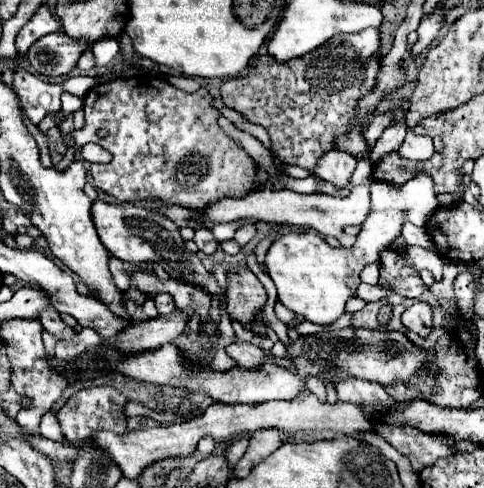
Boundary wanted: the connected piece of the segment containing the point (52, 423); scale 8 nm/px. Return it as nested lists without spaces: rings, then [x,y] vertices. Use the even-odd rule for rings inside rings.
[[[46,413],[42,417],[42,423],[40,423],[40,433],[52,441],[64,441],[64,435],[62,435],[62,429],[60,429],[60,423],[56,419],[54,413]]]

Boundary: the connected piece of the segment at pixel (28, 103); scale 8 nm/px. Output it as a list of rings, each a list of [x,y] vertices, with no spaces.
[[[18,67],[14,71],[14,91],[22,103],[22,109],[34,125],[38,125],[48,113],[60,111],[62,85],[44,83],[40,77],[32,75],[28,69]]]

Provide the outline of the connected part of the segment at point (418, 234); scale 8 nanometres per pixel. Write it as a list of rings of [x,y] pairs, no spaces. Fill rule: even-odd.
[[[404,223],[402,237],[404,237],[406,245],[418,245],[418,247],[428,247],[430,245],[428,231],[424,227],[416,227],[412,223]]]

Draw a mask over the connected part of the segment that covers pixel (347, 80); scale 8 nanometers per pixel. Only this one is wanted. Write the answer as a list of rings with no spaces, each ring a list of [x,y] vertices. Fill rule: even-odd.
[[[372,27],[358,33],[334,35],[322,47],[316,47],[314,51],[290,59],[286,63],[276,63],[262,49],[250,59],[248,67],[238,77],[222,81],[220,95],[230,109],[242,113],[250,123],[262,125],[268,131],[274,155],[278,155],[288,165],[300,165],[312,171],[316,159],[332,149],[334,137],[348,133],[348,123],[352,123],[356,101],[364,99],[364,95],[368,95],[368,91],[372,91],[372,87],[376,85],[376,75],[380,71],[378,49],[380,49],[380,31]]]

